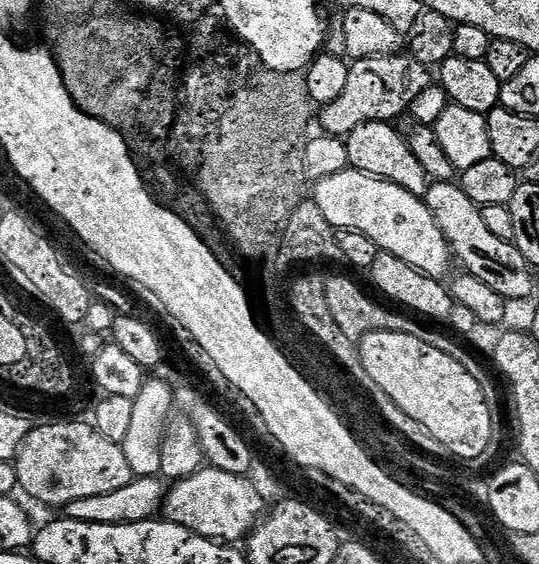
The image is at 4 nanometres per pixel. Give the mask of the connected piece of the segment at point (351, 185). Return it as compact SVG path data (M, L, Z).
M351 169L334 173L334 177L315 180L314 193L315 189L315 205L318 209L322 209L322 217L326 217L326 221L330 221L332 227L362 232L366 237L370 237L370 241L376 243L380 251L390 252L394 257L406 261L406 265L426 273L431 279L444 281L449 278L448 270L454 267L452 250L442 229L438 229L438 221L434 221L430 209L421 196L410 193L385 179L374 179L370 175Z

